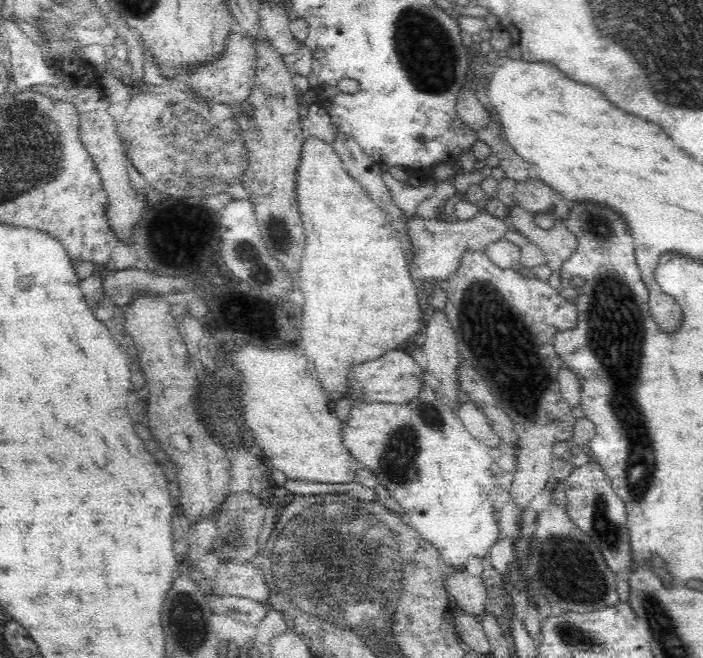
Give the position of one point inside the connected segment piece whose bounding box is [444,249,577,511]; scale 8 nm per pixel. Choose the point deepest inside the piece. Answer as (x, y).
(504, 320)

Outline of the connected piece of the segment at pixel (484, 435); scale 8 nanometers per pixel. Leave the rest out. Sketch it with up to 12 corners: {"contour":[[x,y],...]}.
{"contour":[[473,402],[461,404],[457,416],[468,432],[490,449],[500,437]]}

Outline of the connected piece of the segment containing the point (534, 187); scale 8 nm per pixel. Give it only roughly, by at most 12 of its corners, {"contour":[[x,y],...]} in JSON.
{"contour":[[540,179],[517,182],[514,205],[567,219],[562,195]]}

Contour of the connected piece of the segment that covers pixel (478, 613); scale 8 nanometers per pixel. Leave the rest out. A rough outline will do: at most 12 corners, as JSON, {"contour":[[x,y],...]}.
{"contour":[[466,569],[445,576],[457,606],[481,622],[487,590]]}

